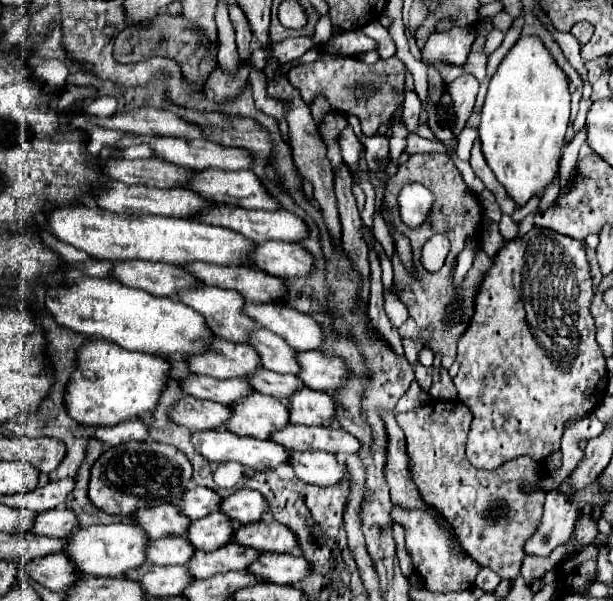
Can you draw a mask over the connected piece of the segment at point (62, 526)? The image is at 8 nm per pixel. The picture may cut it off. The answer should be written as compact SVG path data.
M54 508L42 514L36 514L30 532L36 536L48 536L48 538L64 538L68 532L72 532L76 526L76 516L68 508Z

